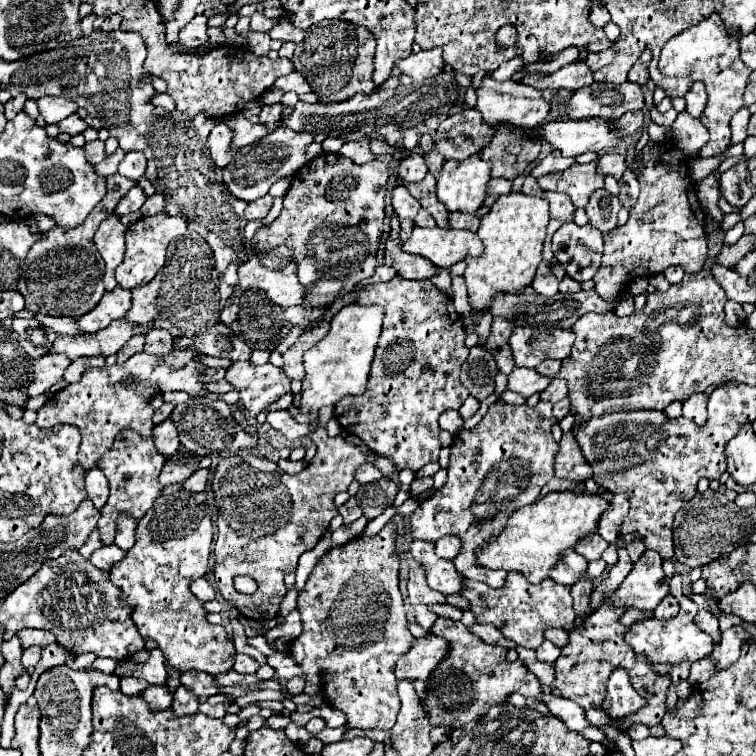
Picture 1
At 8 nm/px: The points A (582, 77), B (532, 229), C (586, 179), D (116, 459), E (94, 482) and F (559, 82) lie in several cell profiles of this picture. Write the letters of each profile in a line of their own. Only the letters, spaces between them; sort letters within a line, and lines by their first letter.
A F
B
C
D
E

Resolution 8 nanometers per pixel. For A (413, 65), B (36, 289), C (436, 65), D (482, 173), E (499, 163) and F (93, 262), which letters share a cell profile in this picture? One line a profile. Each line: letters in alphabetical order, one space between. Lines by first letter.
A C
B F
D
E

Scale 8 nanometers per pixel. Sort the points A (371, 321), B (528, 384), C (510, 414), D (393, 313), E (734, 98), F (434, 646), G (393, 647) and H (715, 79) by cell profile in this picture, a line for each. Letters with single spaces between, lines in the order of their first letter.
A
B
C
D
E H
F
G

